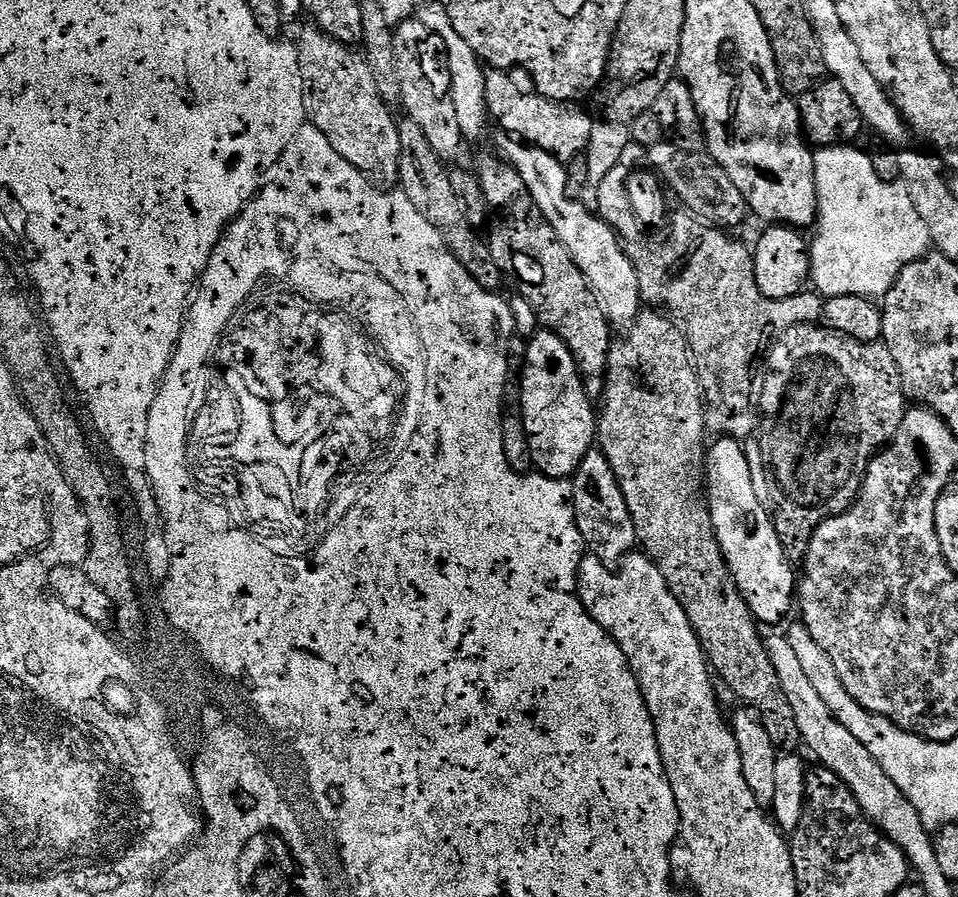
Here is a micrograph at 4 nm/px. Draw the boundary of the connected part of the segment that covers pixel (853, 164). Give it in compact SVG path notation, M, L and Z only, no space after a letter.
M856 146L827 149L828 172L832 175L832 217L814 240L810 277L811 283L816 283L815 291L824 298L880 298L883 292L891 293L905 269L929 255L928 247L934 240L929 221L920 217L910 188L883 180L873 158L852 147Z

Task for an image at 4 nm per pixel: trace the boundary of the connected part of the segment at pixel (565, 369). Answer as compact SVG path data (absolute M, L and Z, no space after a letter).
M543 330L532 340L528 348L528 365L520 380L520 416L524 419L524 432L528 435L528 448L536 455L536 464L541 473L557 478L575 477L580 464L593 451L598 440L598 412L592 409L594 400L584 388L584 378L576 361L576 356L568 348L566 340L555 331Z

